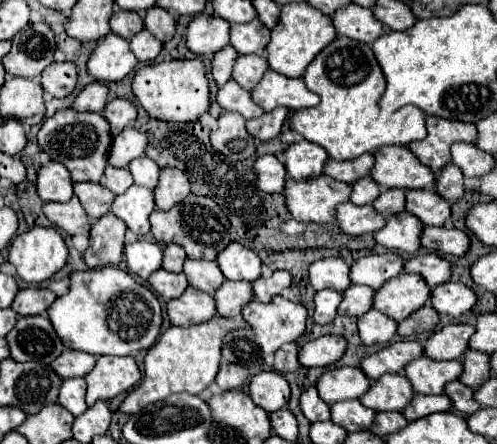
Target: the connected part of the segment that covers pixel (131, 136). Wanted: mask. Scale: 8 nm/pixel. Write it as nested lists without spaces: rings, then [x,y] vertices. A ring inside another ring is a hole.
[[[126,127],[118,137],[112,139],[112,149],[108,163],[114,167],[128,167],[128,163],[136,157],[142,157],[146,151],[146,135],[136,131],[134,127]]]

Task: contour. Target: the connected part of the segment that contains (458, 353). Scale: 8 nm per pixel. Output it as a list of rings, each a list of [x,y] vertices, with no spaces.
[[[458,323],[458,325],[448,325],[440,331],[436,331],[426,347],[424,347],[424,353],[430,357],[430,359],[436,359],[436,361],[450,361],[450,359],[462,359],[462,355],[466,353],[468,349],[468,339],[472,337],[476,327],[472,325],[464,325],[464,323]]]

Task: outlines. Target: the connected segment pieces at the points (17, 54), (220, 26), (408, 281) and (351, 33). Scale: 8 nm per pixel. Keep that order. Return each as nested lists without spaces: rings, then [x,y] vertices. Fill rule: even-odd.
[[[46,23],[22,29],[12,39],[12,51],[2,59],[6,73],[16,77],[38,77],[54,61],[54,33]]]
[[[196,15],[192,23],[188,25],[186,33],[186,45],[192,53],[196,55],[214,55],[218,49],[224,49],[230,45],[230,23],[218,17],[208,17],[208,15]]]
[[[400,273],[376,291],[374,309],[400,323],[410,317],[410,313],[424,307],[424,303],[430,299],[430,293],[432,289],[416,273]]]
[[[350,3],[346,9],[336,11],[332,21],[340,35],[362,41],[366,45],[374,43],[384,33],[384,25],[374,17],[372,9],[360,7],[356,3]]]

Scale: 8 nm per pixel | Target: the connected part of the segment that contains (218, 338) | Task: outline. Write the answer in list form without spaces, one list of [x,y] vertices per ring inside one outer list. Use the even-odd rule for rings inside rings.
[[[218,315],[200,325],[170,327],[164,335],[158,337],[156,345],[148,349],[144,359],[144,379],[128,393],[128,397],[120,405],[120,411],[132,415],[148,403],[162,401],[172,393],[188,391],[198,395],[200,391],[204,391],[216,379],[216,373],[220,369],[224,335],[238,327],[246,327],[246,323],[242,319],[224,319]]]

